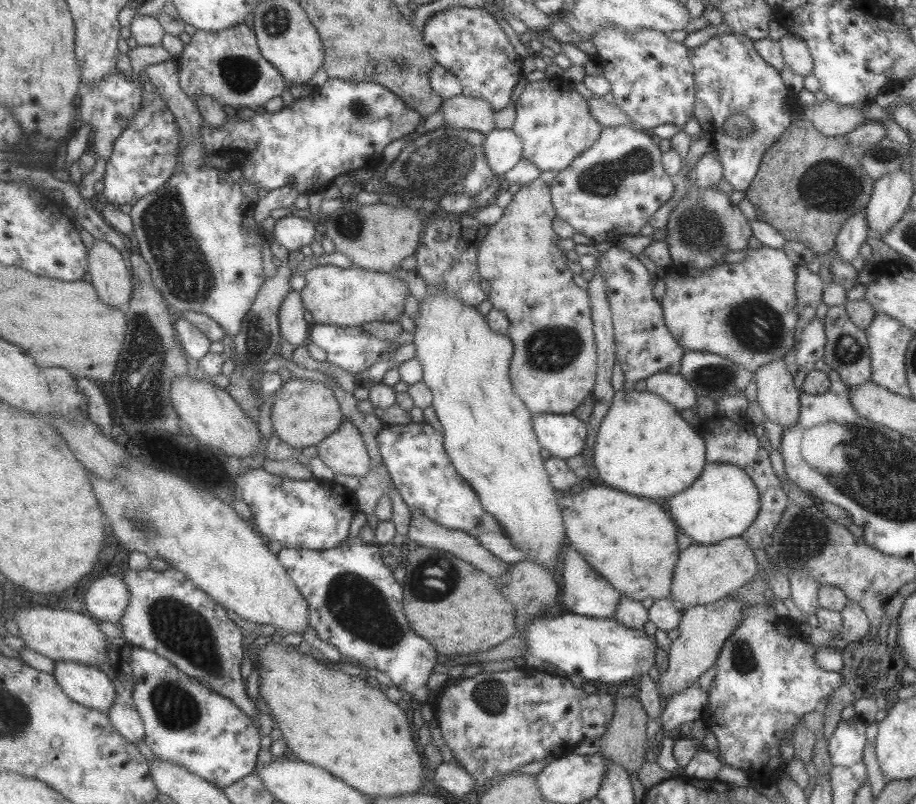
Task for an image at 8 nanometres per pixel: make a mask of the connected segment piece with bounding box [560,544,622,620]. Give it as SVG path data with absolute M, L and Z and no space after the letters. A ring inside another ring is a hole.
M568 544L563 549L560 565L562 566L561 574L564 580L564 604L571 613L614 620L614 613L618 609L621 593L615 590L610 582L602 578L601 573L596 572L586 562L586 559Z

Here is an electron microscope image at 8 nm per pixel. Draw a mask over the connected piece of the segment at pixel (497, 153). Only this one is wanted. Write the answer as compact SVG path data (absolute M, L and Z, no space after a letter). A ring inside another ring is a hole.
M495 129L486 135L483 156L493 173L506 175L523 157L523 143L511 129Z

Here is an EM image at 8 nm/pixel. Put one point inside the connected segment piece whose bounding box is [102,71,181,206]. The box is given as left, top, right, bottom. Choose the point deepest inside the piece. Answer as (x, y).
(143, 159)

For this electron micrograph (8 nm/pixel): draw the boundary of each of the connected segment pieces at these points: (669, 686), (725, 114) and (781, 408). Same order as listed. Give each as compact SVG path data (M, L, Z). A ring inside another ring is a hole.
M732 596L713 602L713 604L690 607L683 611L679 623L680 634L672 641L669 652L669 666L658 680L657 690L664 698L670 698L679 692L685 692L700 676L715 666L726 638L734 633L742 620L742 614L748 606L736 601Z
M726 31L722 35L716 35L698 48L690 49L689 57L695 70L697 99L706 104L714 120L710 137L715 140L715 151L720 157L720 164L724 170L722 178L732 185L734 191L746 191L758 173L766 149L770 150L770 146L774 146L774 143L778 142L778 138L784 134L784 130L789 130L797 103L796 93L792 88L786 86L780 77L780 71L768 64L758 54L753 40L741 34ZM732 114L746 116L754 131L750 131L750 135L746 135L744 139L726 135L724 126Z
M784 357L760 366L754 373L754 380L758 388L757 401L768 420L777 422L784 429L796 424L800 416L800 391L796 389L794 377L788 371L788 364L784 361Z

